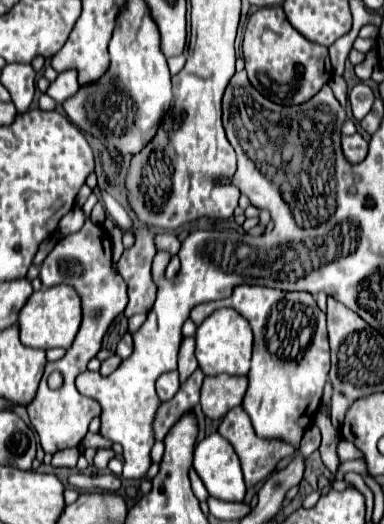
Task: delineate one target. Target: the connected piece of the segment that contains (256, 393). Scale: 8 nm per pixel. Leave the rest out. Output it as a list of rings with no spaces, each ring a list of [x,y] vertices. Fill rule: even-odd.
[[[240,284],[234,288],[232,296],[196,306],[190,312],[190,318],[200,326],[206,316],[224,306],[240,312],[254,332],[252,368],[248,372],[248,392],[242,406],[250,414],[256,434],[262,438],[280,438],[298,448],[300,436],[304,436],[318,414],[322,388],[328,380],[330,346],[326,336],[326,314],[316,306],[316,300],[308,292],[284,292],[266,286]]]

